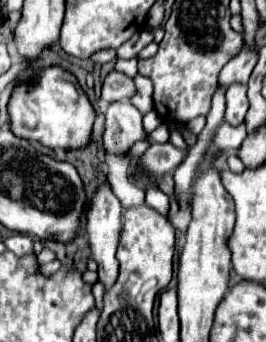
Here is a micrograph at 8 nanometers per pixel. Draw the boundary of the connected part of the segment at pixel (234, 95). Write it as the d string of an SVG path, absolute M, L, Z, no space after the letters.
M232 85L226 91L226 115L224 121L230 125L240 125L248 111L248 87L246 85Z

